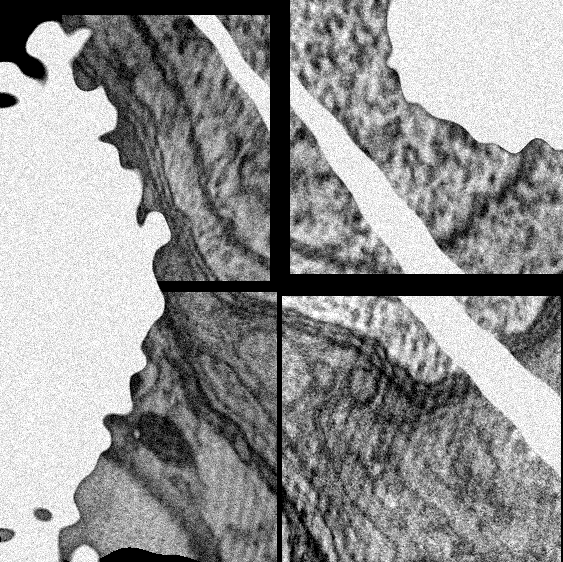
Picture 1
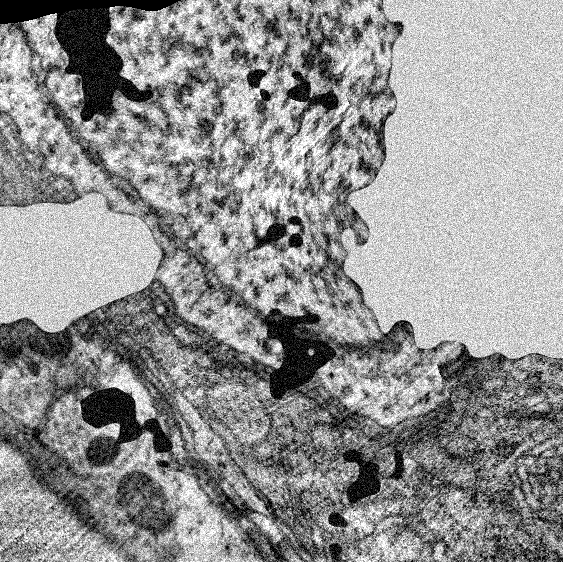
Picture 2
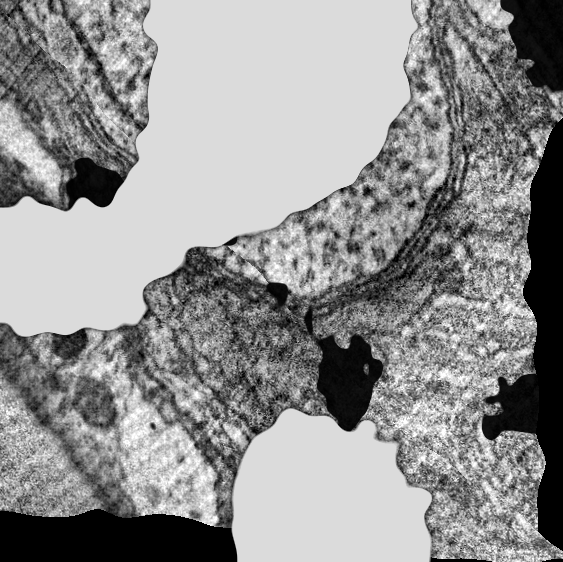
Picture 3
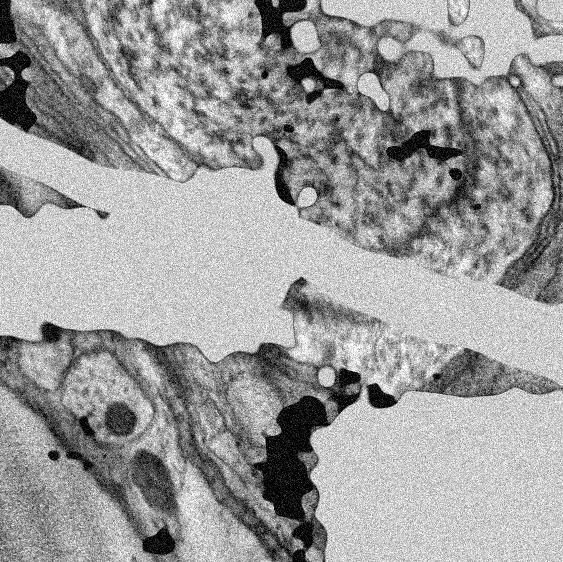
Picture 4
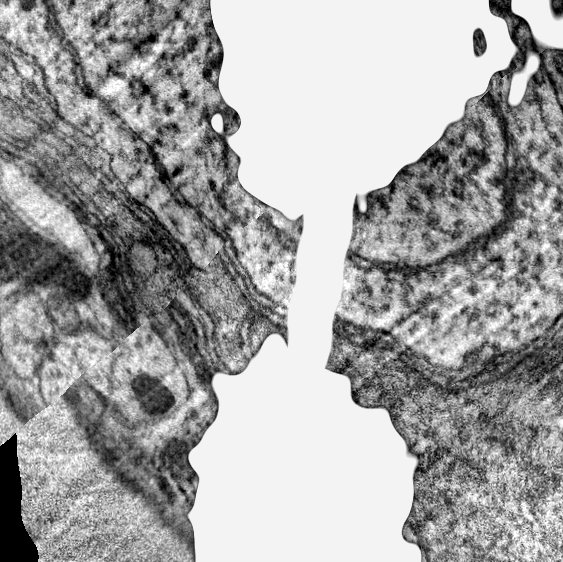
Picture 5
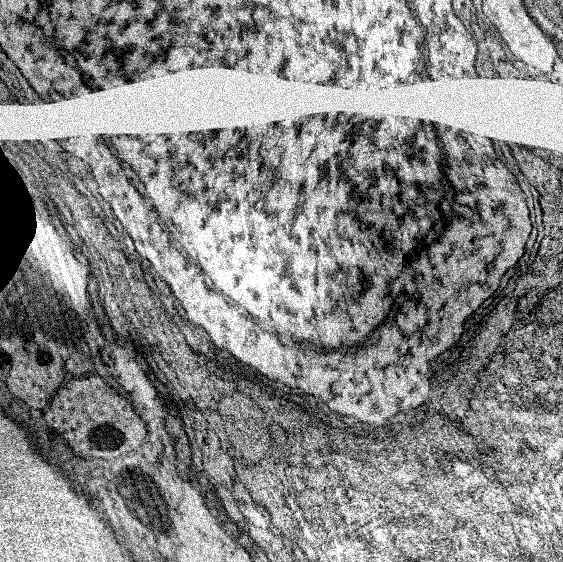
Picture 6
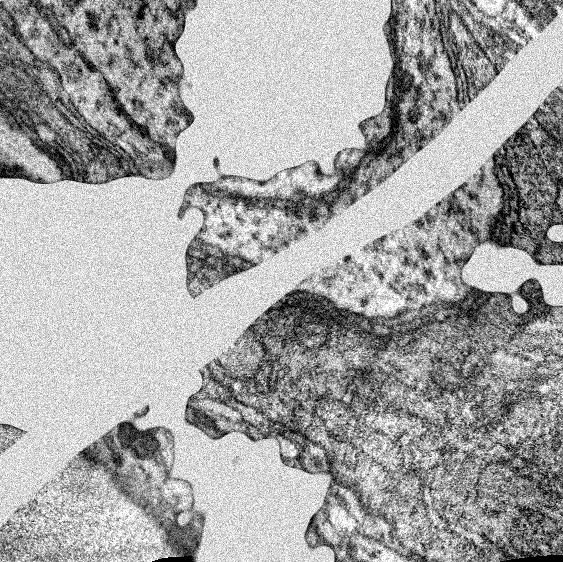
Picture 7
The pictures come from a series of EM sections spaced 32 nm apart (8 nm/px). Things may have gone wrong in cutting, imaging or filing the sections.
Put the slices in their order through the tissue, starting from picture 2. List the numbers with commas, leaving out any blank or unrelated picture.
2, 6, 4, 1, 3, 7, 5

